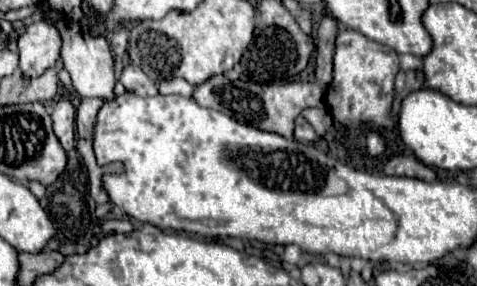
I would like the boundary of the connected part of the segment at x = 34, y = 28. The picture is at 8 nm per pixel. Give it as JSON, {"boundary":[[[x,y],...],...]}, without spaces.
{"boundary":[[[35,21],[27,25],[25,33],[19,37],[21,73],[25,77],[39,77],[43,71],[55,65],[59,59],[61,37],[55,27],[45,21]]]}

